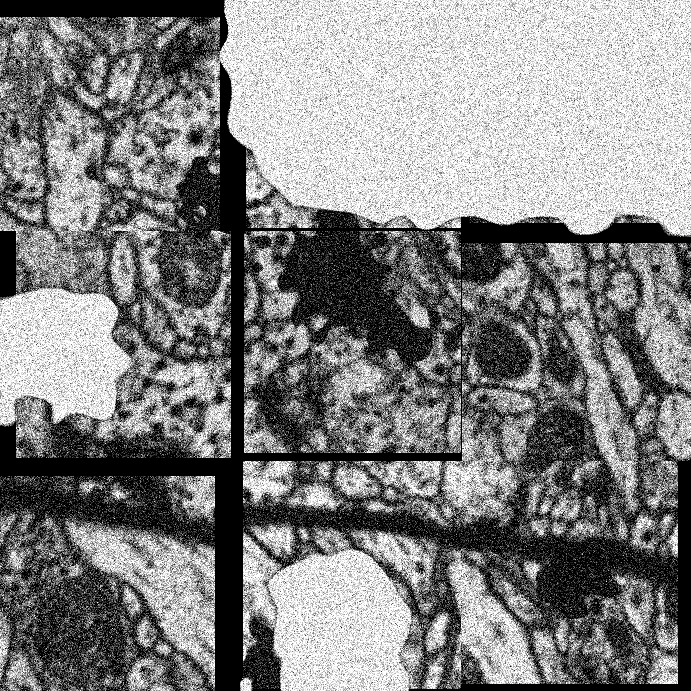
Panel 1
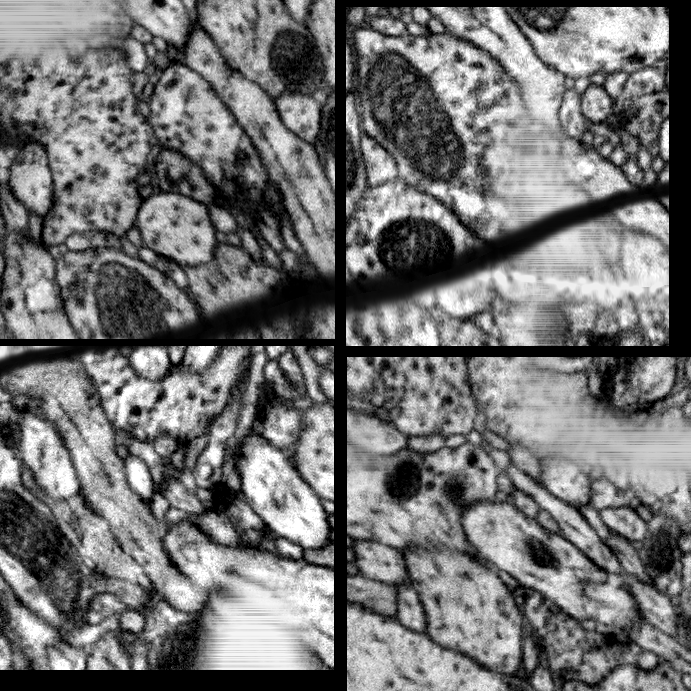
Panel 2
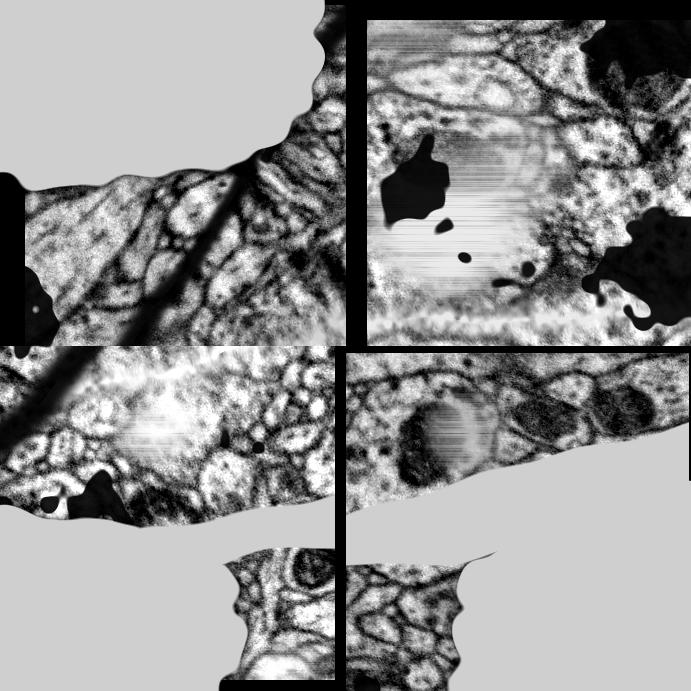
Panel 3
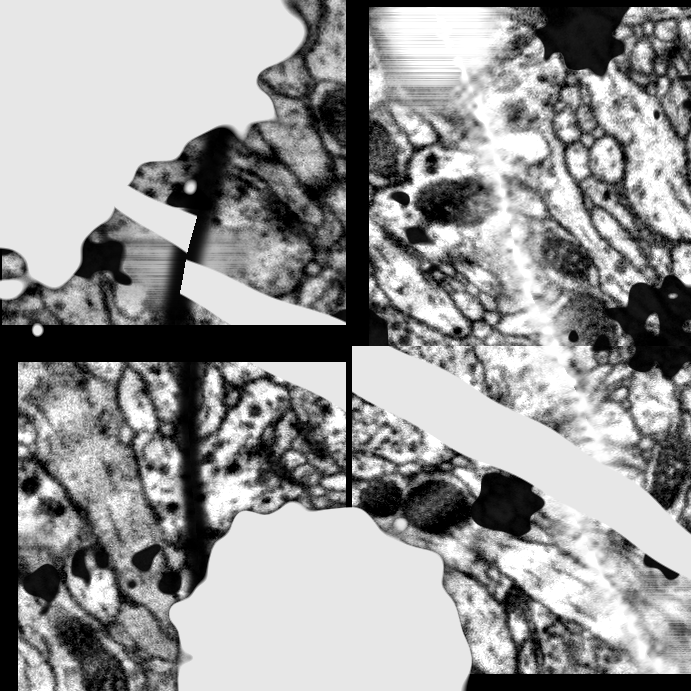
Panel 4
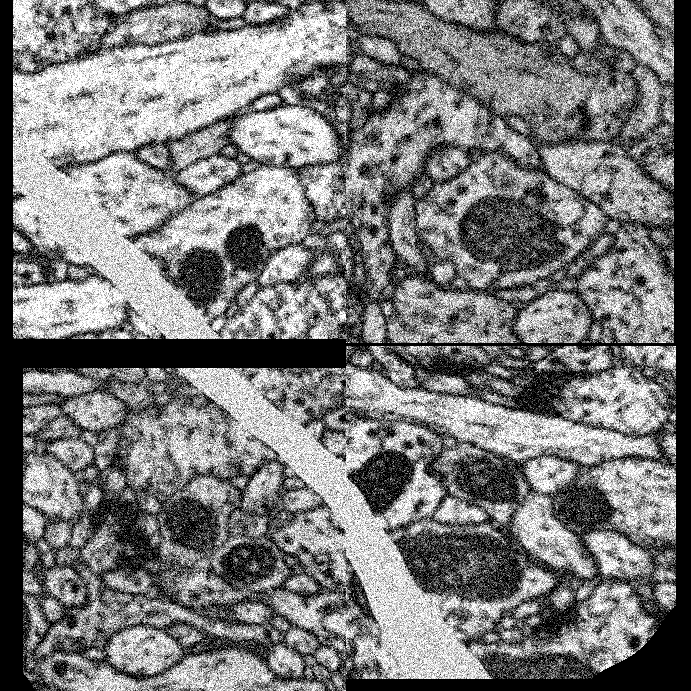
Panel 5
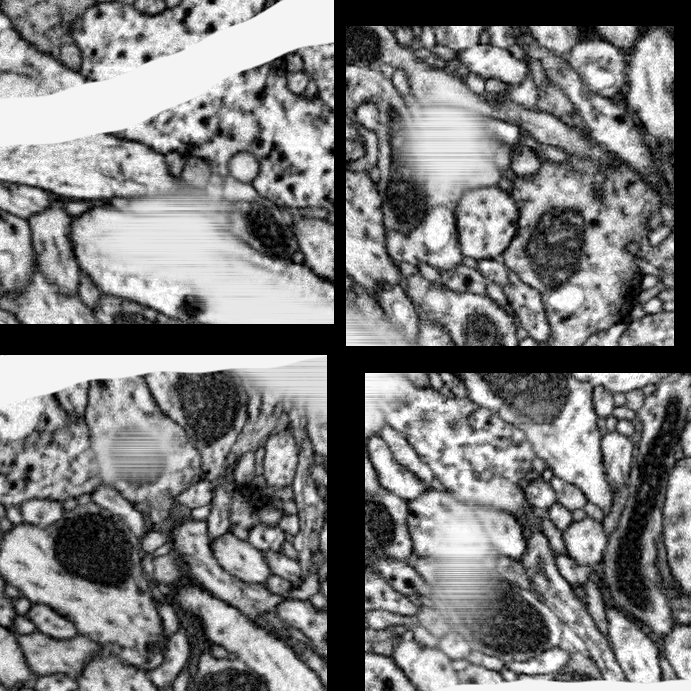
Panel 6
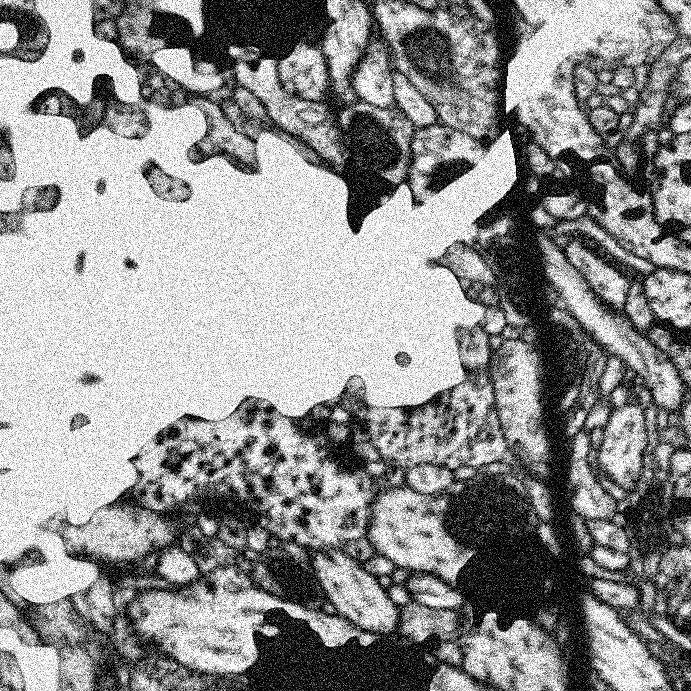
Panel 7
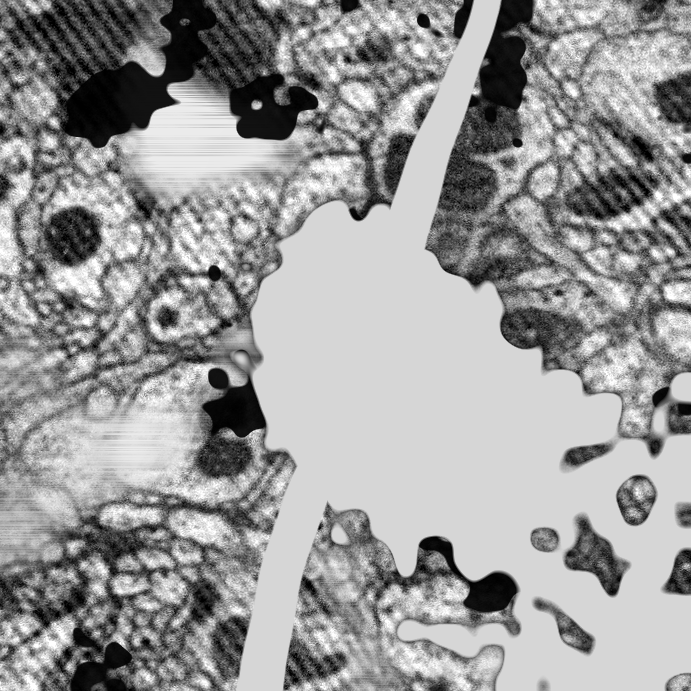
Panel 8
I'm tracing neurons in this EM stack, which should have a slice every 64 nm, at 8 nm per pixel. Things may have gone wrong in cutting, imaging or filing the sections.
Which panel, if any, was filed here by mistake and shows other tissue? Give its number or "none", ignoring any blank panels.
8

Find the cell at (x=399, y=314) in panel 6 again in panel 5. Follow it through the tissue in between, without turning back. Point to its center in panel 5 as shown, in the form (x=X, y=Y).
(x=389, y=152)

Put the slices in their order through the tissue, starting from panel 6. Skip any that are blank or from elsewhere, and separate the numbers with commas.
6, 7, 1, 4, 5, 2, 3

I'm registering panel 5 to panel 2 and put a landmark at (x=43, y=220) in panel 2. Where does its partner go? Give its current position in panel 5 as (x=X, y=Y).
(x=646, y=237)

